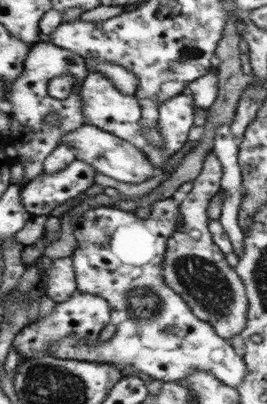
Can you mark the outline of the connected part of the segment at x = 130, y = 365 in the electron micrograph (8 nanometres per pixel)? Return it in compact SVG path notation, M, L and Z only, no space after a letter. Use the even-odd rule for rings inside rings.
M172 197L159 199L151 203L149 215L140 218L132 213L126 203L98 205L88 209L78 217L74 225L74 237L78 248L73 253L74 274L78 291L104 297L110 305L111 323L116 325L116 333L106 343L95 345L87 343L77 335L67 335L60 341L53 341L47 350L49 355L67 360L87 361L112 365L121 374L128 375L129 369L143 372L154 380L176 382L190 376L194 370L202 370L216 377L224 385L236 388L246 378L246 365L243 356L236 353L234 347L205 321L198 319L190 312L189 306L176 294L162 278L162 263L167 245L172 234L178 231L181 213L178 203Z

